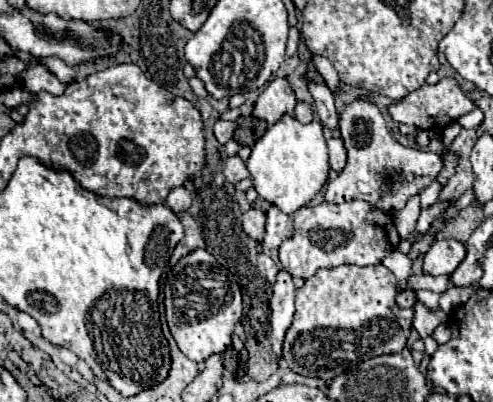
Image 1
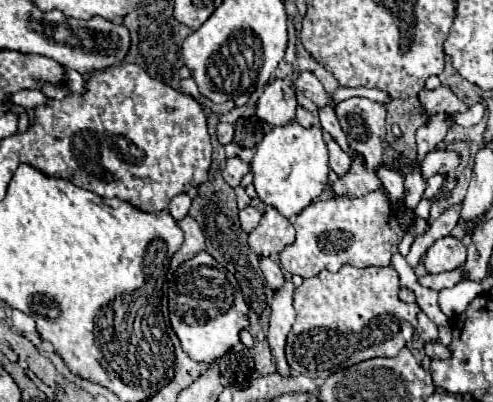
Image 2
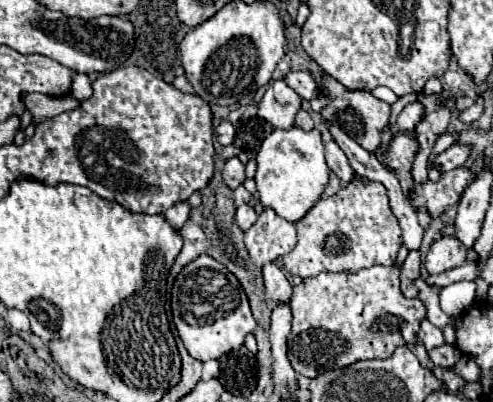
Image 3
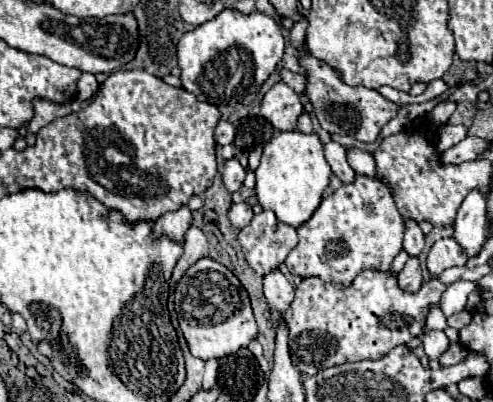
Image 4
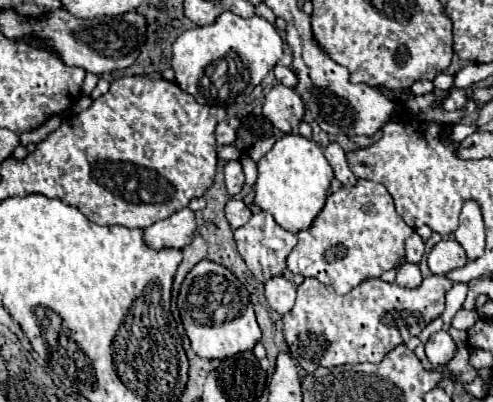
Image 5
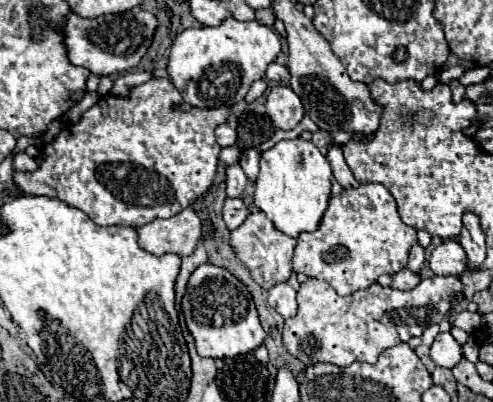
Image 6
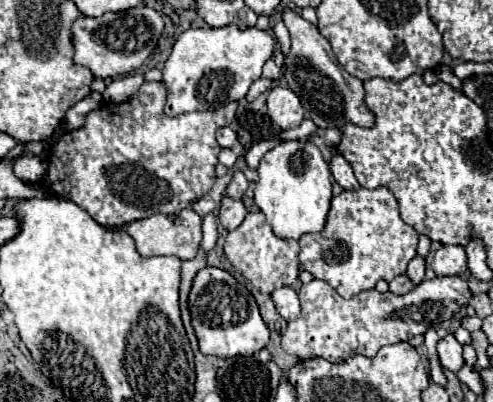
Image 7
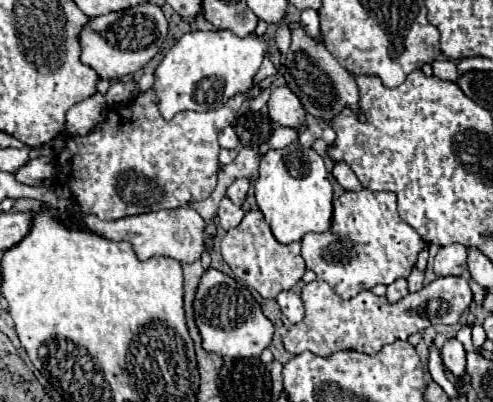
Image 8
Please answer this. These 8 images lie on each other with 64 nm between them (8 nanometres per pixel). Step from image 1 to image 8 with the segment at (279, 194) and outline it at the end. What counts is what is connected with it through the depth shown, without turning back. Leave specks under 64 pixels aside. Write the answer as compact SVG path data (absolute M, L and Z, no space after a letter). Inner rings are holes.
M298 142L282 150L268 150L262 156L256 202L280 244L300 242L304 234L326 232L332 226L332 184L328 178L322 156Z

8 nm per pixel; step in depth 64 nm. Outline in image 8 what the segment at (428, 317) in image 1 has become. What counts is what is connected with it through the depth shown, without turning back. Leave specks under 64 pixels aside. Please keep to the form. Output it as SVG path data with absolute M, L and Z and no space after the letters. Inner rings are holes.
M448 338L442 346L442 360L444 366L456 376L462 378L466 372L466 352L464 346L456 338Z

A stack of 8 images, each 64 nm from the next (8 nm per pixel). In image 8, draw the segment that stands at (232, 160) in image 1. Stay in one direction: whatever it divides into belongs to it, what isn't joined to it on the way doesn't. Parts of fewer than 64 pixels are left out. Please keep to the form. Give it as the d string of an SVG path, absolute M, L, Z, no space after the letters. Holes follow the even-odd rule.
M246 178L234 180L234 182L232 182L232 186L228 188L226 196L228 196L228 198L234 202L234 204L242 206L242 202L244 202L244 198L246 198L246 192L248 192L248 188L250 188L250 182L248 182Z

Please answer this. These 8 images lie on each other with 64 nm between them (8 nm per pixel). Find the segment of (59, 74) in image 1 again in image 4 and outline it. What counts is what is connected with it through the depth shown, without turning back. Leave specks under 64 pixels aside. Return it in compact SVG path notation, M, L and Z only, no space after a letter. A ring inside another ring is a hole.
M82 74L80 82L78 82L78 90L76 90L78 100L88 100L96 90L98 90L96 78L92 74Z

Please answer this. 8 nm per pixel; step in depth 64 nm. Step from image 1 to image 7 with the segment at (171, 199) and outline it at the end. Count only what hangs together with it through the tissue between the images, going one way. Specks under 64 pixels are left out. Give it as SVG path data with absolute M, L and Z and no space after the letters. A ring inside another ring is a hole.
M184 208L180 214L152 214L148 218L142 220L134 220L128 222L124 226L114 226L112 230L124 230L126 234L130 234L136 242L136 250L140 256L150 258L150 256L178 256L180 260L192 260L200 248L200 240L202 240L202 218L192 210L192 208Z

